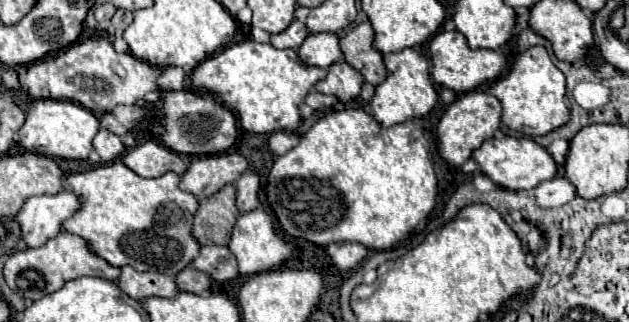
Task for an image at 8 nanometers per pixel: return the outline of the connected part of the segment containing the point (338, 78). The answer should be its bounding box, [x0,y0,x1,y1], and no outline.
[314,60,364,102]

